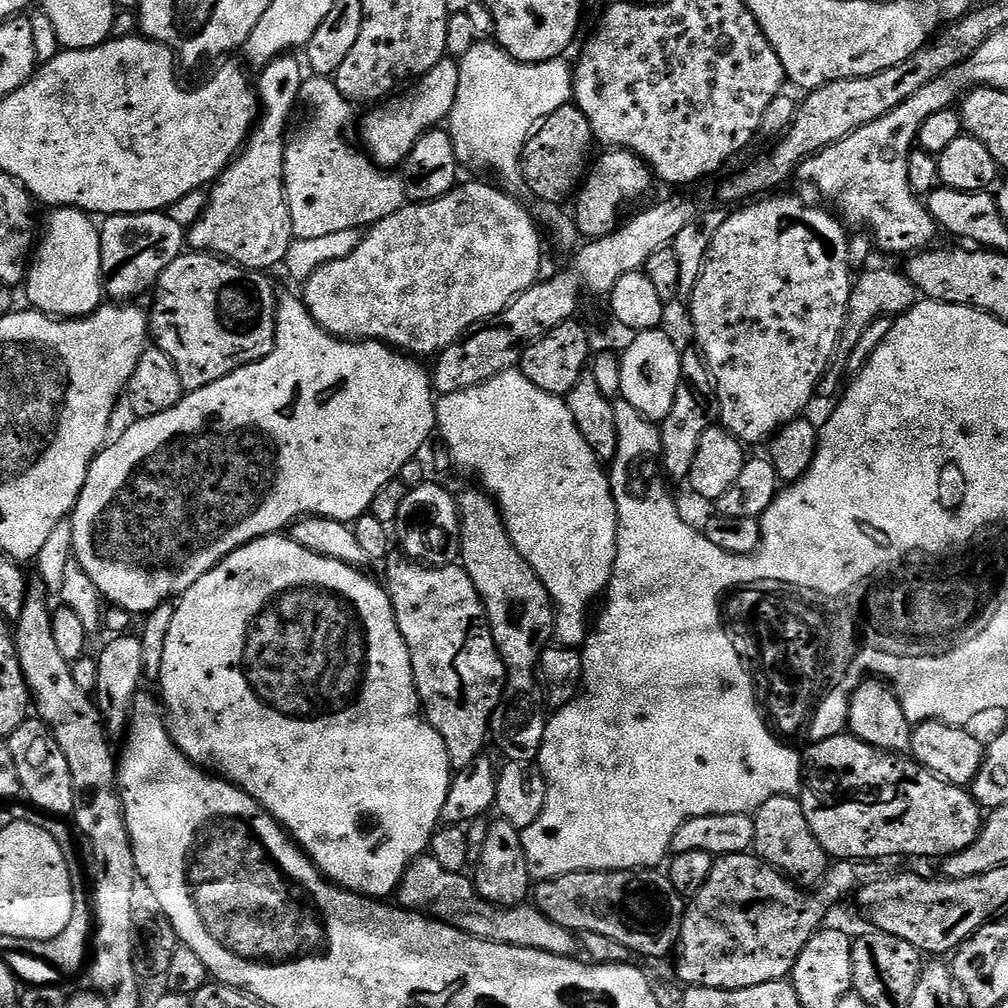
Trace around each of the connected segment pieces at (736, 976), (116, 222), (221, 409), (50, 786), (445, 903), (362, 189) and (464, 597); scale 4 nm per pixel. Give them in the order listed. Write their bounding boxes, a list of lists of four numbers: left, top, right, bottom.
[[675,852,828,992],[99,212,186,302],[70,295,437,614],[6,718,74,818],[394,854,578,956],[284,76,407,239],[383,550,508,769]]

